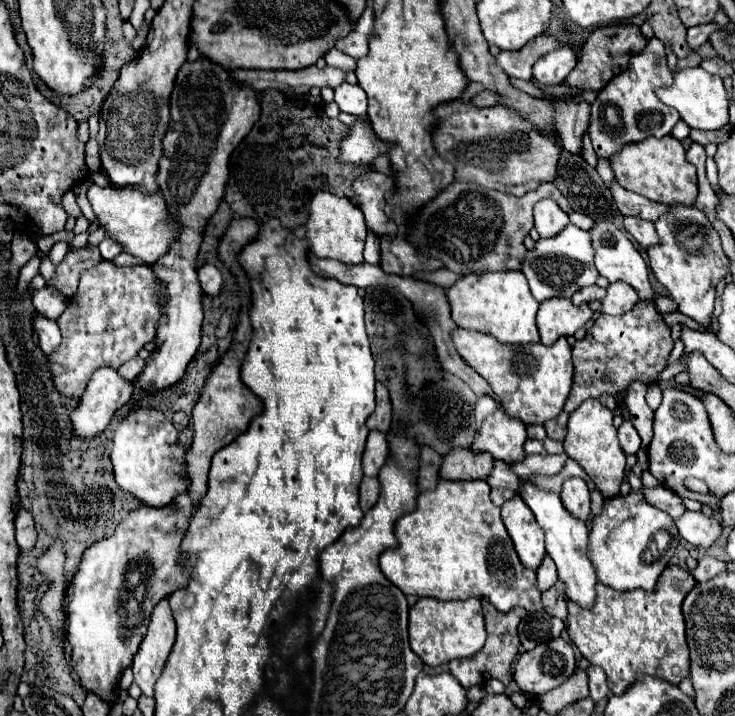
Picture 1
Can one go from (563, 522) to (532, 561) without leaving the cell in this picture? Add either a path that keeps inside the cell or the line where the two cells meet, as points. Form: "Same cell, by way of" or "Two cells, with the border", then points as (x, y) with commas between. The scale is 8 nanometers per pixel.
Two cells, with the border (517, 493), (528, 505), (532, 514), (534, 514), (536, 522), (544, 530), (547, 553)

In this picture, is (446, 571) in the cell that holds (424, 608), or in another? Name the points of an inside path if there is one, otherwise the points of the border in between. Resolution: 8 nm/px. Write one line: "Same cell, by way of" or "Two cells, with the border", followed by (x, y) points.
Two cells, with the border (419, 597), (437, 598), (443, 601), (464, 601), (469, 600), (470, 598), (477, 598), (481, 601)

